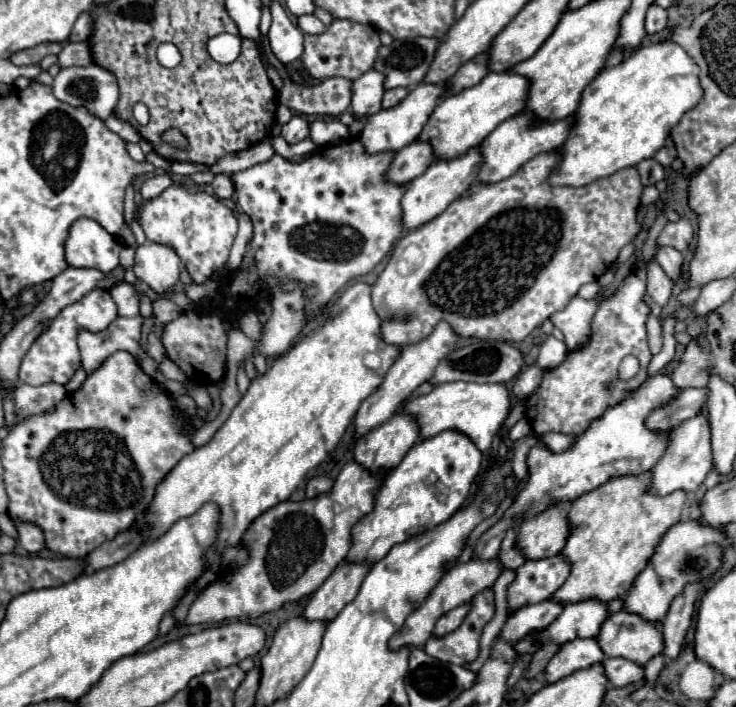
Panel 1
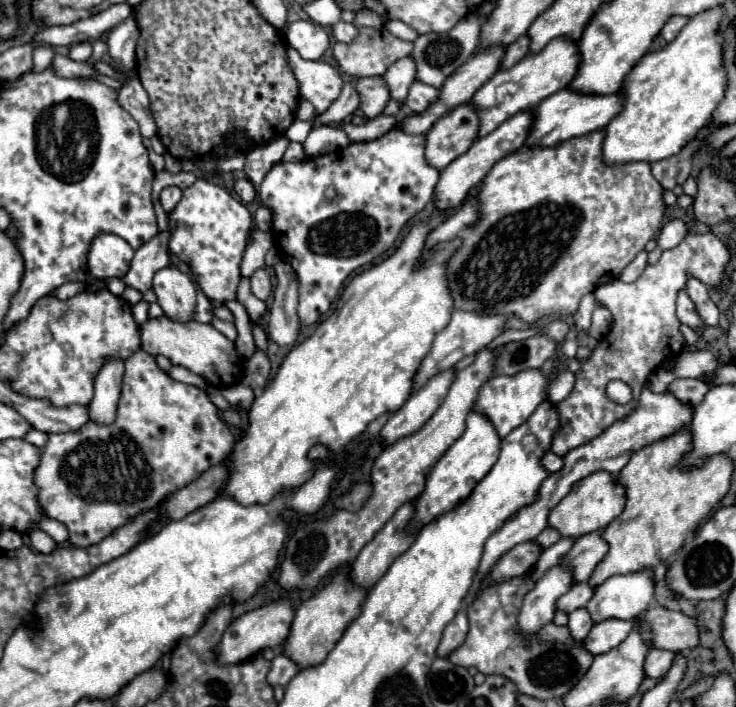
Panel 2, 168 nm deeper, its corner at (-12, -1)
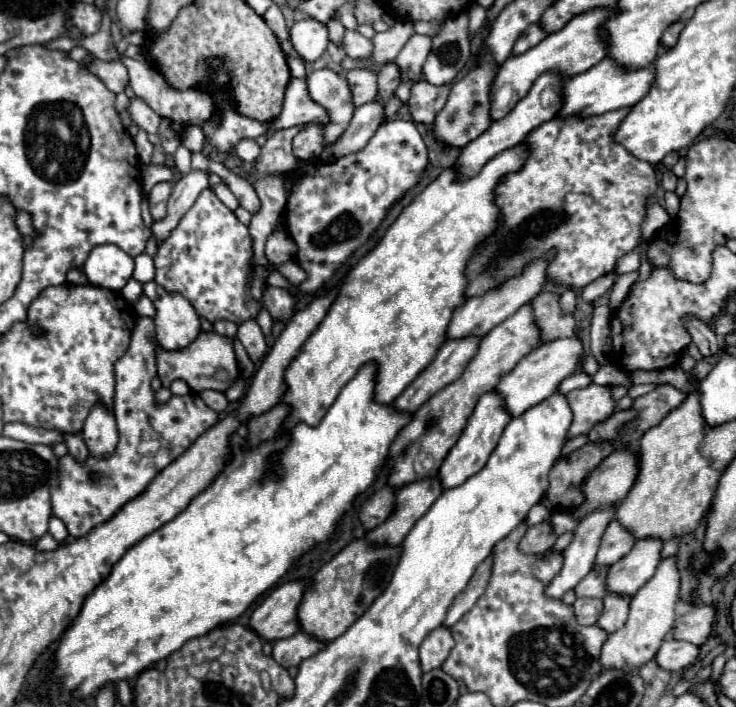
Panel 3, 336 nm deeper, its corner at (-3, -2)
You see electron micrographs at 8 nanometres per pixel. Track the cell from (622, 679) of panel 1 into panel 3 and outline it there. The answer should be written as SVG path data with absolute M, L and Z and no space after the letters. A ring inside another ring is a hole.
M665 639L661 649L655 655L655 661L661 669L667 671L681 671L689 665L693 665L693 661L697 659L699 647L685 643L685 641L675 641L675 639Z

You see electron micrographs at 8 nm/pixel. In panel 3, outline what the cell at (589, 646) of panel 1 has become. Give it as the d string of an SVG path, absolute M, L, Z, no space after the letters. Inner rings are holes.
M605 595L603 597L603 613L601 613L601 617L597 619L595 625L611 635L625 625L627 611L629 611L629 599L627 597Z

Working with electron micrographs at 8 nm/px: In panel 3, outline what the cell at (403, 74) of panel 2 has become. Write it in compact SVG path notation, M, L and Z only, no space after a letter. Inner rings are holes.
M413 35L401 53L395 59L395 65L401 71L401 81L413 79L417 81L421 77L421 67L431 51L431 37L429 35Z

